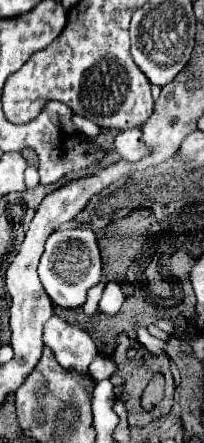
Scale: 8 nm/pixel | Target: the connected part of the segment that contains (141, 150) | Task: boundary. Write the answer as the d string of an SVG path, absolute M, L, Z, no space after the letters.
M123 130L115 136L113 140L113 150L123 158L123 160L139 160L147 154L147 148L141 140L141 130Z

